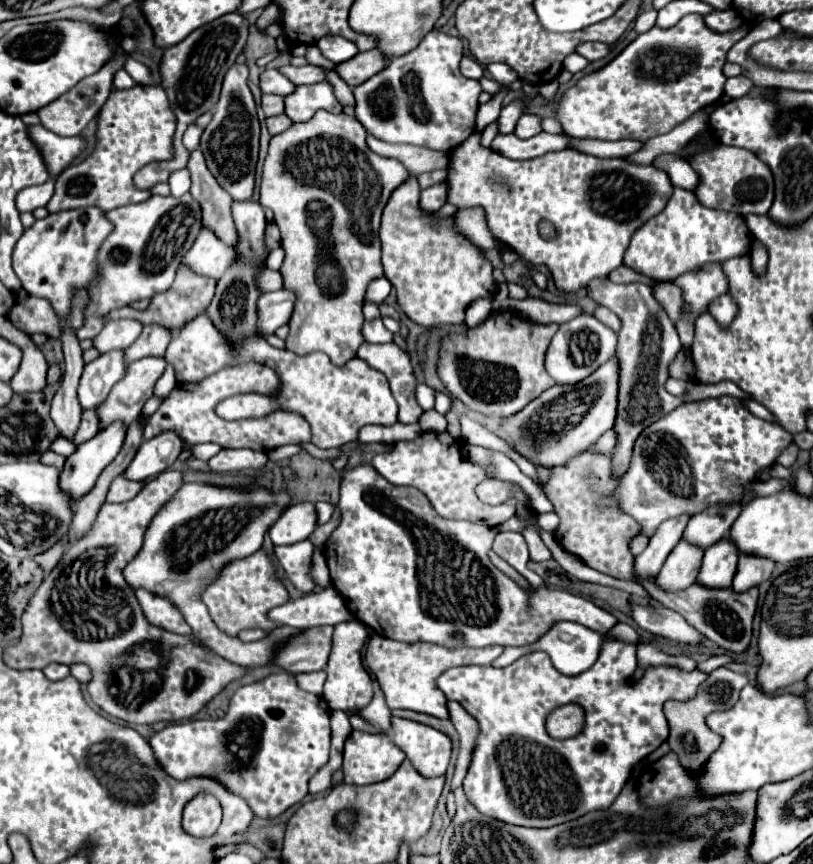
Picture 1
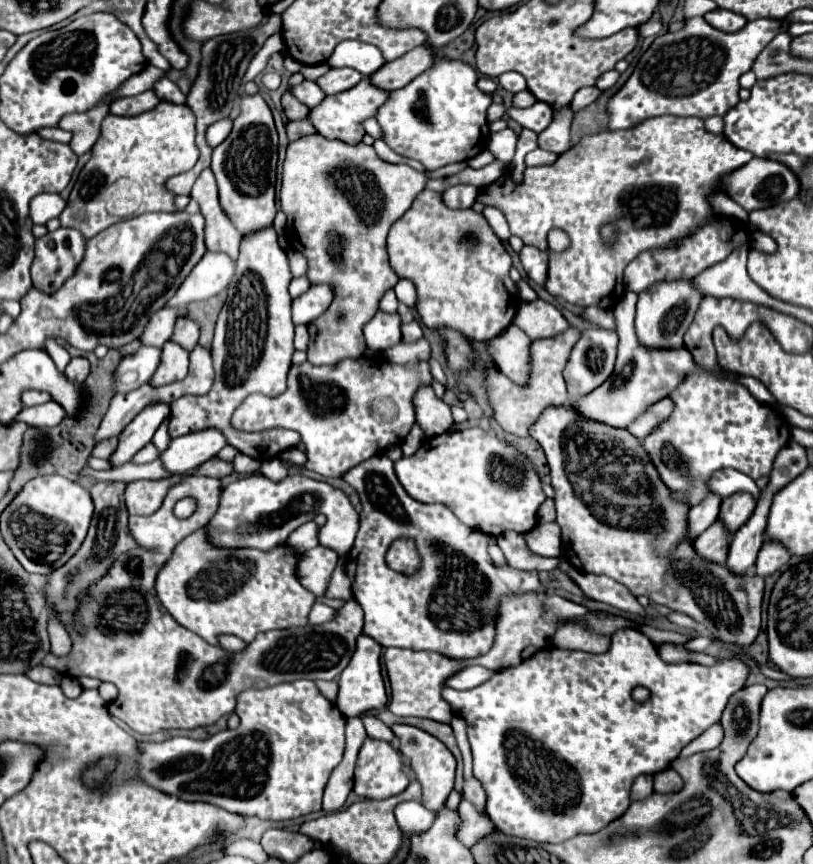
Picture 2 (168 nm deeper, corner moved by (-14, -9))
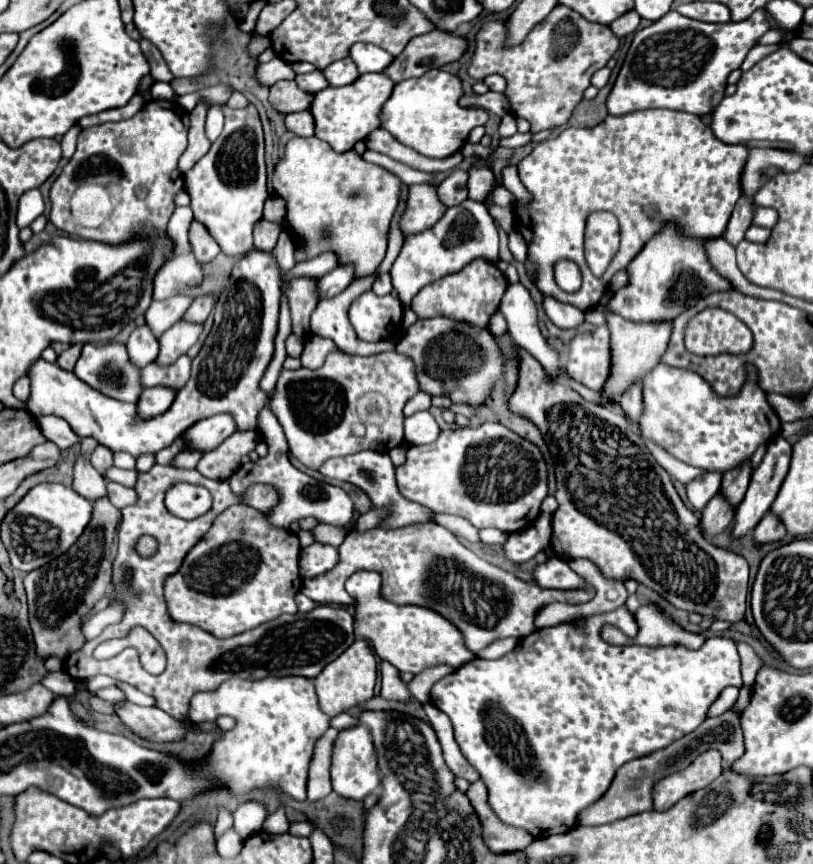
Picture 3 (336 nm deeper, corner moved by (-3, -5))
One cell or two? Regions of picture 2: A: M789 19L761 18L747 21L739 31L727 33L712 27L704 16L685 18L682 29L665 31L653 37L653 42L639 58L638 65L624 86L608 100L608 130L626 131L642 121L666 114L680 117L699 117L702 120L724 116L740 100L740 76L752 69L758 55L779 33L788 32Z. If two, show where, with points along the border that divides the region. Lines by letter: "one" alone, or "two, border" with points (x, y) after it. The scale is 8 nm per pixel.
A: one

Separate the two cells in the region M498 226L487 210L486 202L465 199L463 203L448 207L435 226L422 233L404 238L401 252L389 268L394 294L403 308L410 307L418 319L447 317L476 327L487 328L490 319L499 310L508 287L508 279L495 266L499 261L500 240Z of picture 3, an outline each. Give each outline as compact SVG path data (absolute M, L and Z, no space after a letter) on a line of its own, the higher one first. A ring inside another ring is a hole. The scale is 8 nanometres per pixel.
M468 198L459 205L448 207L447 212L443 214L443 218L431 229L404 238L401 252L388 272L391 284L393 284L393 293L396 294L399 301L402 301L403 308L410 307L411 300L415 297L415 294L425 285L446 277L450 273L461 271L470 261L482 258L486 261L491 261L493 264L497 263L499 261L500 248L498 228L496 221L487 210L486 202L474 201Z
M482 258L470 261L461 271L450 273L421 288L411 300L410 309L418 319L447 317L476 327L487 328L490 319L499 310L501 300L508 287L505 274L491 261Z

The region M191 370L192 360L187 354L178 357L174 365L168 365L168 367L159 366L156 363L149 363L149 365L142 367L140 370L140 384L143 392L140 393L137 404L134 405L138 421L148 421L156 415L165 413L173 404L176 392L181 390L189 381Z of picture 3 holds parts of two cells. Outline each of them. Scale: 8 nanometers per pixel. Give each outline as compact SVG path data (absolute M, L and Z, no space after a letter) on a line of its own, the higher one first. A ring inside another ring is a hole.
M187 354L181 355L174 365L163 367L156 363L149 363L140 370L140 384L142 388L167 387L181 390L191 377L192 360Z
M161 386L143 388L137 404L134 405L138 421L148 421L156 415L165 413L173 404L176 392L176 390Z

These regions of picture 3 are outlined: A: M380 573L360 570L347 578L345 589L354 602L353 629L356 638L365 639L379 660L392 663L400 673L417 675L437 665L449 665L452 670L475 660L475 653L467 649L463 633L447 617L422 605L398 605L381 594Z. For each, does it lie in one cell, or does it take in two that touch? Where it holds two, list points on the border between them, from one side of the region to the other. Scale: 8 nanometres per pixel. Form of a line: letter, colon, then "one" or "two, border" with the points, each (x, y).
A: one

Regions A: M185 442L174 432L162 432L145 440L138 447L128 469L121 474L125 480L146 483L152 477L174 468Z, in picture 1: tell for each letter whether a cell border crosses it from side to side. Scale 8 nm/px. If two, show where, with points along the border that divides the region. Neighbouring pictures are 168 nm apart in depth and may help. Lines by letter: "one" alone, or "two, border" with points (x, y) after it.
A: one

